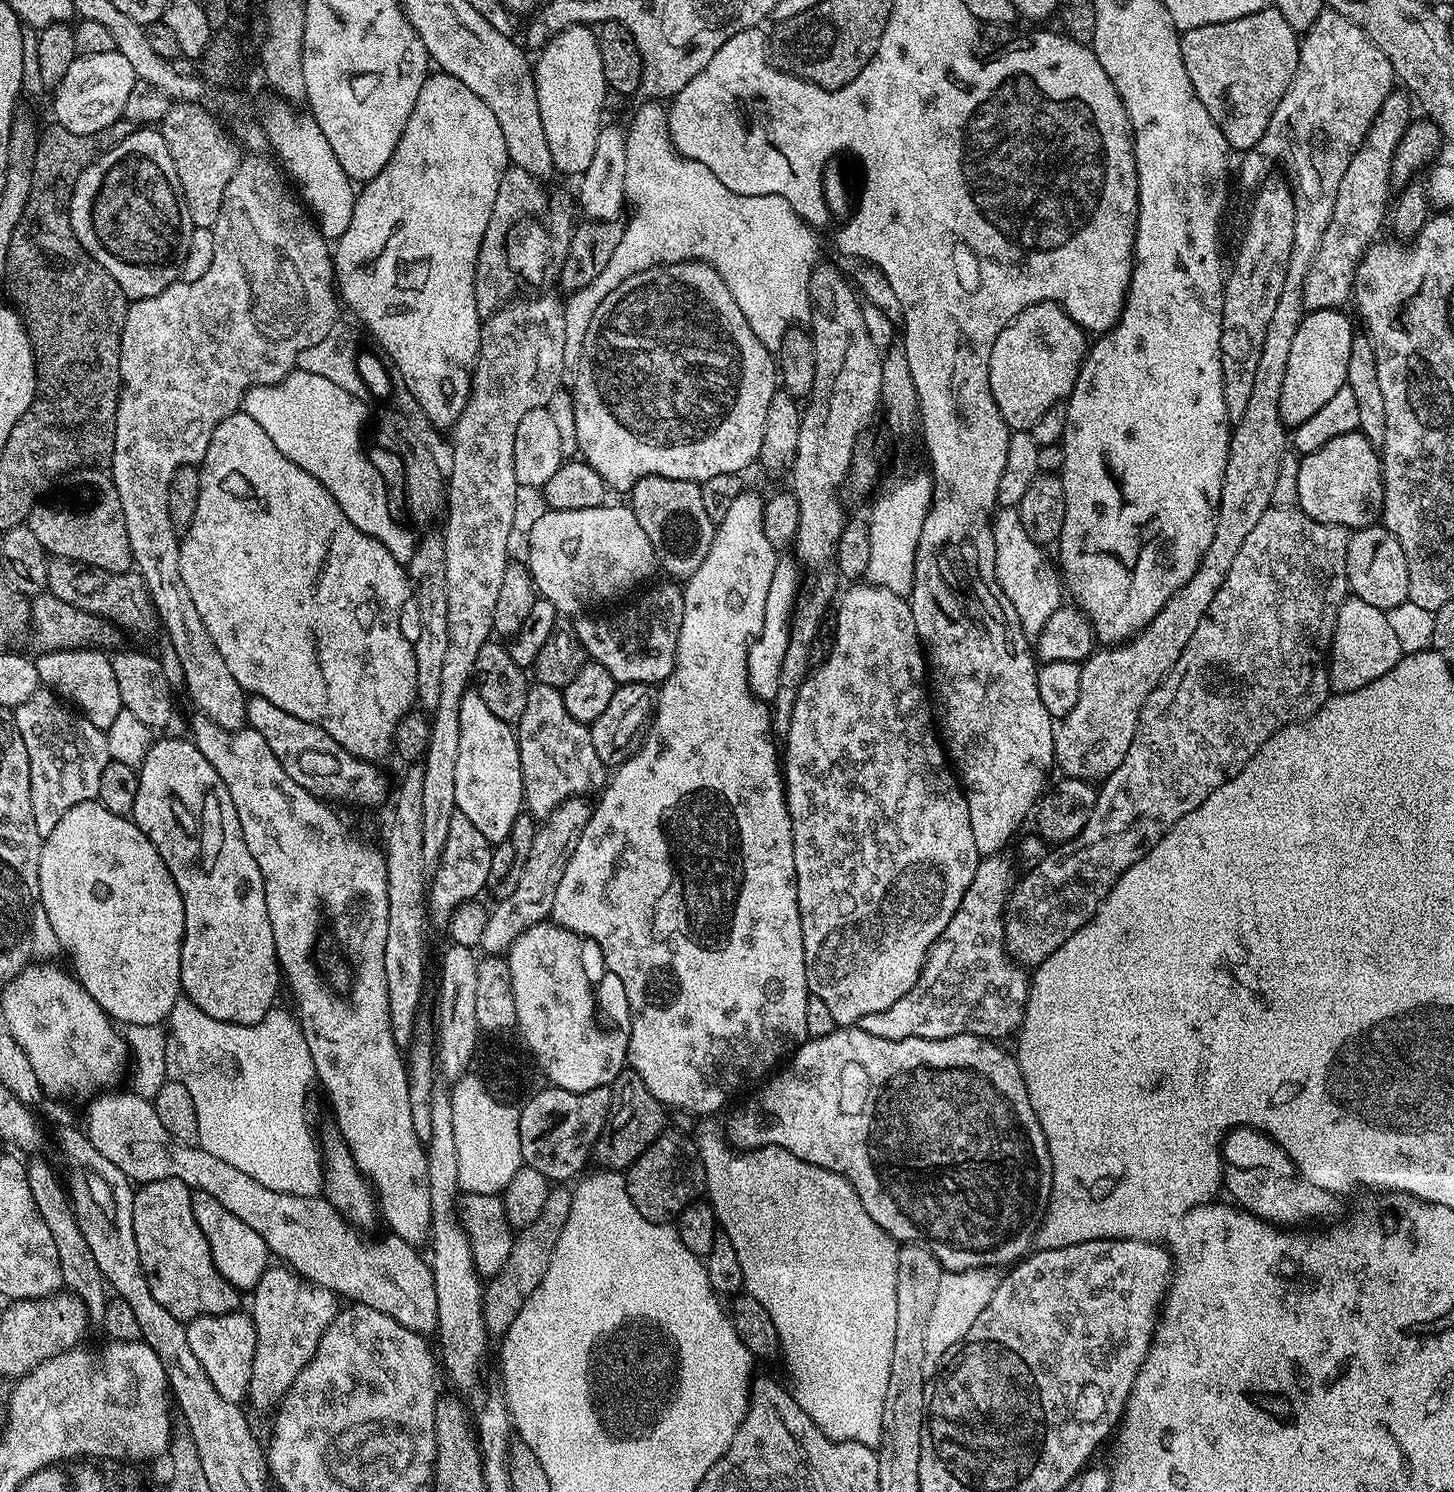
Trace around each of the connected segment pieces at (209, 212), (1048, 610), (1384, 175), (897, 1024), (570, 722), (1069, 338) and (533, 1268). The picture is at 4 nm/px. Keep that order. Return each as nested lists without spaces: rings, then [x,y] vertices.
[[[176,102],[169,107],[158,125],[166,142],[166,150],[170,150],[170,158],[174,158],[174,170],[184,195],[184,211],[198,228],[212,228],[218,222],[226,186],[230,186],[230,178],[234,178],[238,163],[237,141],[231,135],[228,137],[215,119],[218,120],[203,103]]]
[[[1019,507],[1000,508],[992,518],[992,533],[996,547],[996,577],[998,586],[1010,598],[1010,606],[1018,614],[1022,622],[1024,635],[1035,638],[1040,635],[1046,622],[1056,610],[1062,607],[1062,576],[1054,567],[1054,560],[1047,556],[1045,549],[1026,534],[1026,526],[1022,526]]]
[[[1392,91],[1380,108],[1376,121],[1369,126],[1366,138],[1354,154],[1350,166],[1346,166],[1346,174],[1342,174],[1342,182],[1338,182],[1338,198],[1334,202],[1334,214],[1330,214],[1330,226],[1326,226],[1326,234],[1322,234],[1314,262],[1304,279],[1305,309],[1343,309],[1347,300],[1349,303],[1352,283],[1356,279],[1356,266],[1368,245],[1381,235],[1380,227],[1383,224],[1385,227],[1390,212],[1390,197],[1394,192],[1391,162],[1404,132],[1414,120],[1412,108],[1413,101],[1403,91]]]
[[[1004,854],[983,857],[954,918],[950,918],[946,930],[929,950],[928,961],[924,963],[916,985],[902,994],[894,1006],[878,1010],[878,1014],[866,1014],[858,1027],[874,1038],[887,1040],[945,1040],[967,1033],[969,1036],[983,1036],[993,1042],[1000,1042],[1003,1036],[1011,1032],[1013,1035],[1024,1021],[1030,983],[1029,973],[1009,956],[1008,948],[1004,945],[1004,910],[1008,907],[1008,897],[1013,887],[1012,864]]]
[[[533,683],[526,694],[526,710],[522,710],[515,734],[520,747],[520,773],[527,811],[529,808],[539,818],[547,818],[559,804],[587,795],[588,788],[603,789],[606,766],[594,750],[589,725],[570,718],[561,689]]]
[[[1049,300],[1026,306],[1005,326],[988,359],[988,390],[1012,432],[1031,430],[1050,406],[1067,401],[1089,348],[1084,329]]]
[[[556,1186],[549,1191],[542,1215],[534,1222],[530,1222],[530,1226],[521,1228],[515,1233],[513,1248],[506,1259],[506,1264],[502,1266],[497,1276],[487,1281],[484,1289],[484,1324],[493,1337],[503,1337],[514,1322],[514,1318],[518,1318],[522,1306],[531,1298],[534,1290],[538,1290],[542,1278],[546,1278],[546,1270],[556,1253],[558,1238],[562,1238],[562,1230],[570,1218],[572,1194],[573,1189],[568,1186]]]

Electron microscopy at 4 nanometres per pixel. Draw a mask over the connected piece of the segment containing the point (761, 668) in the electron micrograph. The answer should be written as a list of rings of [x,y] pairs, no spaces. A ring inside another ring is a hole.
[[[777,559],[774,579],[770,582],[770,594],[766,594],[766,618],[762,626],[762,634],[753,642],[748,651],[748,686],[753,696],[765,702],[770,702],[774,694],[778,694],[782,658],[786,658],[788,645],[788,627],[794,615],[796,597],[802,591],[799,571],[801,572],[801,569],[795,559]]]

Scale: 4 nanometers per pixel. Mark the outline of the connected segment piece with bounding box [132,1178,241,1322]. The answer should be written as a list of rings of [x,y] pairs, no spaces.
[[[162,1178],[158,1182],[139,1185],[135,1193],[132,1223],[134,1242],[138,1242],[138,1258],[142,1262],[146,1282],[150,1282],[150,1294],[154,1294],[158,1306],[170,1310],[170,1314],[174,1314],[174,1318],[181,1322],[196,1320],[200,1316],[225,1316],[227,1312],[237,1311],[241,1307],[241,1293],[230,1282],[226,1282],[226,1278],[222,1278],[214,1266],[210,1246],[202,1234],[202,1226],[194,1222],[190,1189],[178,1182],[178,1178]]]

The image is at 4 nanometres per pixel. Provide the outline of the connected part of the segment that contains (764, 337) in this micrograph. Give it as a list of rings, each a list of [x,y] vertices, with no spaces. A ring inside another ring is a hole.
[[[648,98],[636,108],[632,121],[626,124],[626,186],[624,194],[627,203],[632,206],[632,217],[623,225],[622,240],[615,247],[602,274],[594,278],[588,286],[571,293],[563,301],[566,318],[565,341],[562,345],[564,355],[563,383],[575,385],[576,371],[582,358],[582,350],[586,346],[586,334],[590,330],[590,322],[594,310],[626,278],[659,264],[680,264],[684,260],[698,260],[708,264],[726,282],[730,294],[734,294],[734,302],[738,302],[738,310],[742,310],[742,318],[754,330],[754,338],[762,342],[769,352],[779,353],[789,331],[797,326],[804,326],[812,319],[812,299],[810,298],[810,278],[815,272],[820,256],[820,244],[816,241],[817,233],[812,225],[806,223],[799,214],[781,196],[743,196],[730,190],[714,174],[714,170],[702,166],[702,162],[686,158],[677,152],[668,133],[668,113],[659,99]],[[684,240],[708,240],[708,248],[684,248]]]

